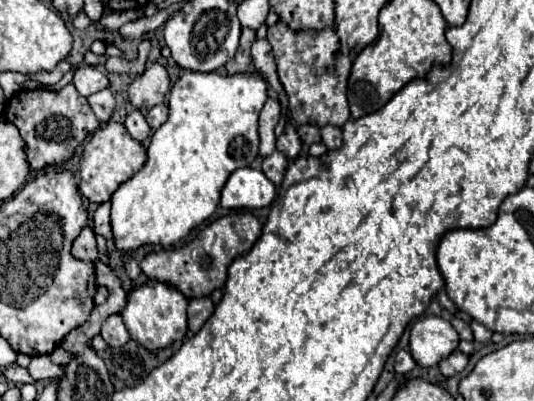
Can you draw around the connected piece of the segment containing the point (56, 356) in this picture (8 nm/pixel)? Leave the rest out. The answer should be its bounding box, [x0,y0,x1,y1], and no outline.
[49,347,76,365]

